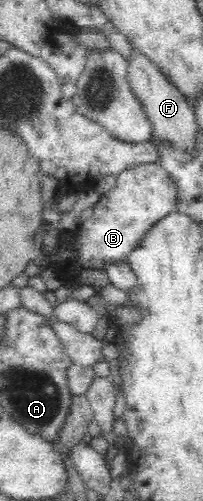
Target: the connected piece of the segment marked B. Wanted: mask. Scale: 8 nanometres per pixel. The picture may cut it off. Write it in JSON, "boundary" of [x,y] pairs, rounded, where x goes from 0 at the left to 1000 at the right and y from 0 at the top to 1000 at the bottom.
{"boundary":[[[773,321],[606,337],[571,353],[562,373],[493,389],[458,409],[453,429],[414,441],[394,439],[365,459],[315,457],[276,493],[212,521],[335,571],[365,573],[424,537],[532,539],[631,523],[635,511],[700,495],[759,449],[872,421],[867,363]]]}

